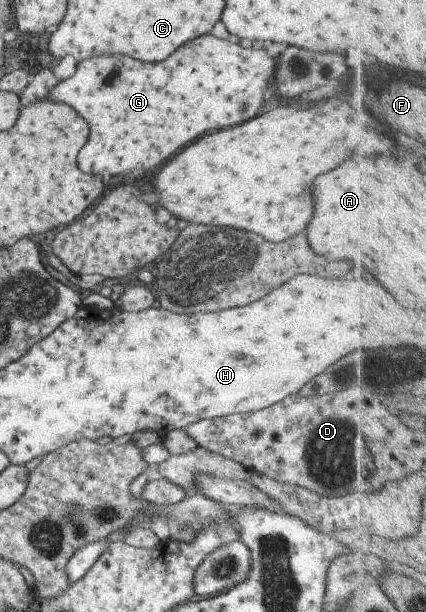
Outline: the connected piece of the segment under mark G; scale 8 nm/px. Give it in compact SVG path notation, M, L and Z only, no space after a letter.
M201 35L187 45L181 45L167 59L159 63L139 63L129 57L113 57L101 59L101 63L93 61L99 69L91 79L91 59L85 59L77 65L73 77L57 81L48 93L51 101L69 103L77 113L87 121L89 137L85 145L77 153L77 167L83 173L125 173L125 171L149 171L169 159L175 151L201 137L207 131L231 127L243 123L259 113L263 101L263 89L267 87L275 63L265 55L265 51L257 51L253 47L239 47L227 39L215 39L211 35Z

